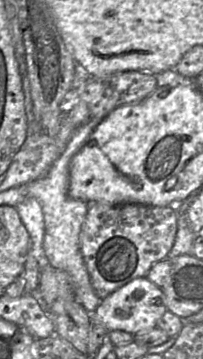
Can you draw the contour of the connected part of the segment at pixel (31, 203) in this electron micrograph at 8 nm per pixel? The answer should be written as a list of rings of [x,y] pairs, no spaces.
[[[27,198],[16,207],[20,219],[29,233],[31,250],[39,263],[39,276],[43,267],[49,264],[43,251],[44,220],[40,204],[35,198]]]

